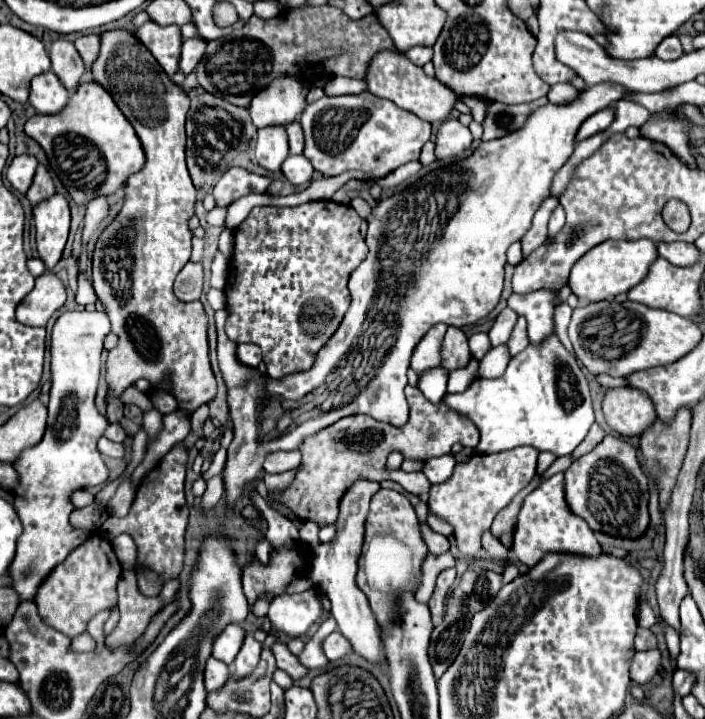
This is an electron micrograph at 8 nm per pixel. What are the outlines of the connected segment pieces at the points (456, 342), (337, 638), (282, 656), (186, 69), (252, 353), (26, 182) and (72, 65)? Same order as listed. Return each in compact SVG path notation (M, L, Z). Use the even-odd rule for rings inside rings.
M449 327L441 345L441 367L445 371L455 371L455 369L463 369L469 365L471 361L471 353L469 353L469 345L467 345L467 337L461 329L457 327Z
M333 631L329 637L323 639L323 653L331 663L339 661L349 651L351 651L351 643L339 631Z
M275 641L275 643L271 645L271 651L273 651L273 655L275 655L277 667L283 669L291 679L301 679L301 677L307 673L307 669L299 663L299 659L289 653L289 649L287 649L285 643Z
M195 37L183 41L181 59L179 59L179 71L181 71L183 75L189 75L189 73L197 67L197 63L199 63L201 57L203 57L205 47L207 47L207 43L203 43L201 39L195 39Z
M243 343L243 345L237 345L237 359L239 363L247 365L247 367L257 367L261 363L261 351L259 347L251 345L251 343Z
M31 155L13 157L11 165L7 167L7 179L9 179L11 187L17 189L19 193L27 193L31 181L33 181L35 169L37 169L37 159L35 157L31 157Z
M57 39L49 49L49 57L53 73L59 77L59 81L67 91L73 91L79 85L79 79L85 71L75 45L71 41Z

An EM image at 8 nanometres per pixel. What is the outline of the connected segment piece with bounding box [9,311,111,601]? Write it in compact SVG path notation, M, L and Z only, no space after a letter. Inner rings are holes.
M71 311L63 313L53 327L51 337L51 401L49 401L49 419L47 419L47 431L43 439L21 451L21 455L13 461L13 469L17 471L19 485L13 489L15 495L15 511L23 523L23 533L17 539L17 553L9 565L9 575L13 579L11 587L19 595L19 601L35 601L39 583L43 583L53 567L61 565L67 555L85 543L89 539L89 531L75 529L69 523L69 515L75 509L71 503L71 493L103 485L109 479L109 469L105 467L101 453L97 451L97 441L103 435L109 421L99 415L95 409L95 395L97 395L97 383L99 383L99 371L101 371L101 351L103 351L103 337L111 331L107 315L101 315L99 311Z

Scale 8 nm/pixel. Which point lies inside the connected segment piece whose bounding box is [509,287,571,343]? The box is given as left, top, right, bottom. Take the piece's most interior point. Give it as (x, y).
(537, 307)

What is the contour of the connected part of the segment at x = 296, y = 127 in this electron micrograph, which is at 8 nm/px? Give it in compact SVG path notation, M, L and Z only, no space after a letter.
M299 121L287 123L285 129L287 129L287 135L289 135L289 149L291 149L291 153L301 153L303 151L303 129L301 129Z

